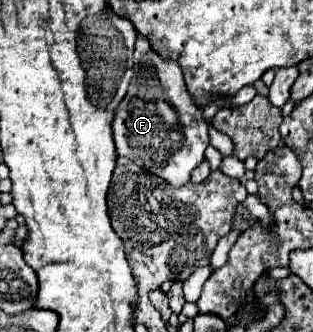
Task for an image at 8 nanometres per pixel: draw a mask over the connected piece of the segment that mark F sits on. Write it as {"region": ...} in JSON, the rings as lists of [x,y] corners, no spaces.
{"region":[[[141,34],[137,36],[137,42],[135,42],[133,70],[135,70],[135,76],[131,80],[129,92],[117,106],[115,118],[113,118],[113,140],[117,146],[117,154],[127,156],[131,162],[143,166],[151,174],[157,174],[171,186],[181,188],[191,182],[191,172],[205,160],[203,152],[209,146],[209,134],[207,134],[207,122],[203,118],[203,112],[199,106],[187,104],[187,100],[173,100],[173,96],[177,94],[187,94],[191,98],[191,94],[187,92],[179,62],[173,58],[159,56],[159,52],[153,50],[151,42]]]}

